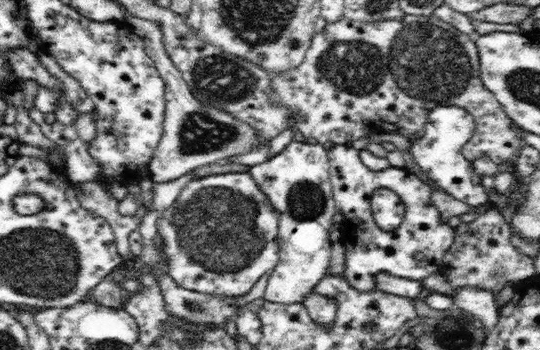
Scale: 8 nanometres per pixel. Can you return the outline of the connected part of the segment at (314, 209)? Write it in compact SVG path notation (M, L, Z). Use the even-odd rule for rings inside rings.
M291 141L277 156L251 166L249 172L279 213L279 264L270 274L265 300L283 304L303 303L315 323L332 329L339 310L337 300L311 293L313 287L328 275L332 256L329 228L336 205L332 198L328 162L328 151L321 143Z

